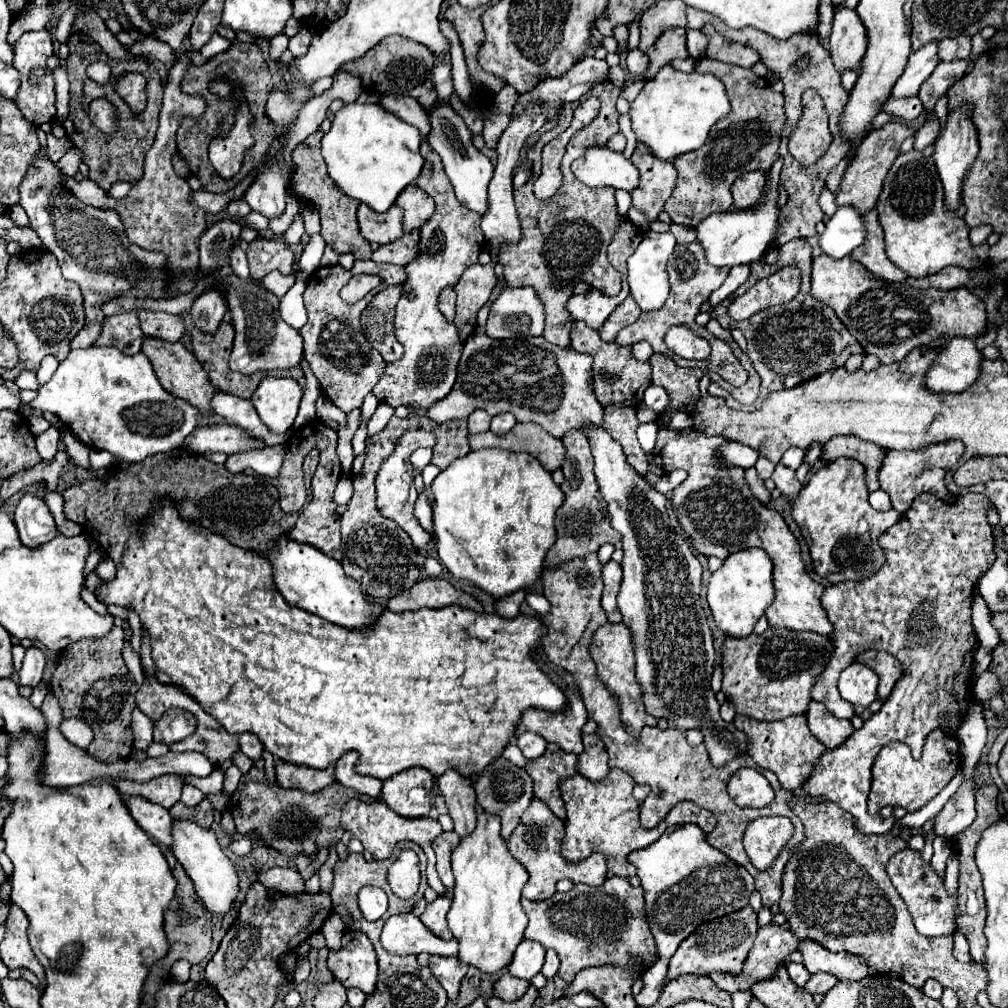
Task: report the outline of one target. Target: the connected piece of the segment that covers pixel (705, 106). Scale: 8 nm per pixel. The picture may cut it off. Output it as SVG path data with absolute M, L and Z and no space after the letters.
M667 64L643 86L637 100L631 102L631 122L639 142L643 142L657 158L673 160L679 154L701 148L713 124L725 118L729 108L729 96L717 76L701 74L697 70L679 72Z

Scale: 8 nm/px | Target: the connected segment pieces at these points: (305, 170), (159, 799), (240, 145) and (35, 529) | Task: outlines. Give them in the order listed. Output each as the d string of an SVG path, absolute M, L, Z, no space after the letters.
M317 130L311 136L307 136L305 142L301 142L293 152L291 152L291 160L293 160L293 176L291 176L291 184L309 184L309 204L313 208L317 208L319 216L321 216L321 232L323 232L323 240L327 244L331 244L335 248L337 254L343 252L351 252L357 260L369 260L371 258L371 246L369 242L359 234L359 226L357 226L357 206L359 202L353 200L351 196L347 198L345 194L339 192L339 188L333 184L333 180L329 180L329 172L327 172L327 164L323 162L321 156L321 138L323 132Z
M177 774L169 776L157 776L155 780L141 782L137 784L135 780L121 780L117 782L117 790L121 794L133 794L133 796L143 796L155 804L161 804L163 808L171 808L175 802L179 802L183 788L183 778Z
M241 104L231 134L227 138L215 138L209 144L209 160L223 178L233 178L239 172L243 154L253 144L253 136L249 134L249 124L251 124L249 108Z
M27 492L21 496L13 522L19 530L21 542L31 548L49 542L57 536L57 526L53 522L49 506L37 494Z

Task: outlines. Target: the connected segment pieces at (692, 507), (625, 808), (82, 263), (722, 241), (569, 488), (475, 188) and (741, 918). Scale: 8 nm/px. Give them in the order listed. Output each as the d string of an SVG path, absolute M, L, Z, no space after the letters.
M661 430L655 444L655 464L663 470L683 468L687 472L685 482L673 490L673 512L683 526L683 530L691 536L693 548L705 556L717 556L725 560L727 556L749 548L759 546L773 558L773 584L775 584L775 600L767 608L765 616L769 626L773 628L789 628L795 632L817 632L821 636L833 636L833 624L827 620L825 610L821 608L821 594L825 590L823 584L817 584L801 558L801 548L797 538L787 528L785 520L779 512L763 506L751 494L745 482L743 468L717 468L713 462L713 452L725 440L721 436L705 436L697 430Z
M611 768L605 780L601 782L591 782L583 778L581 774L563 780L561 782L561 796L565 800L565 810L567 810L567 820L565 820L565 838L561 844L561 854L565 860L583 860L593 852L601 852L607 858L607 866L613 874L629 878L637 874L637 868L627 860L627 856L633 850L641 850L649 844L653 844L669 826L677 824L697 824L703 832L711 832L715 828L715 816L709 810L699 808L693 802L679 802L673 806L673 810L667 814L661 824L657 824L651 830L637 828L633 830L633 802L637 802L631 794L635 782L629 774L623 770Z
M37 152L37 156L33 158L33 164L29 164L25 180L21 182L21 200L19 204L25 208L25 212L29 214L29 226L37 232L37 236L41 238L43 246L49 248L57 260L59 266L63 270L63 276L67 280L73 280L79 284L81 294L83 294L83 308L85 308L85 326L83 330L73 338L71 348L87 348L93 344L93 340L97 338L99 330L101 330L101 322L103 322L103 312L101 312L101 304L105 300L117 298L117 296L133 296L133 298L163 298L169 296L165 294L167 282L169 282L169 274L165 272L165 256L157 254L157 252L145 252L137 246L133 246L127 240L125 228L121 218L117 216L115 210L99 210L93 206L83 204L79 198L75 198L67 188L65 182L67 176L61 172L57 162L51 162L43 152Z
M779 158L769 174L767 182L763 188L763 202L755 208L747 210L729 210L723 214L711 214L705 218L695 230L697 230L697 240L705 248L705 258L713 266L737 266L737 264L749 264L759 260L765 250L771 246L771 242L777 238L777 228L779 228L779 206L777 206L777 192L779 192L779 174L781 174L783 160Z
M569 430L563 436L563 444L565 444L565 464L561 466L561 470L565 478L563 478L561 490L565 492L565 500L559 506L555 516L557 542L549 548L545 556L545 568L553 568L553 564L557 566L577 556L587 556L591 552L597 552L607 542L617 544L621 540L621 534L613 530L609 524L609 512L605 510L603 496L593 476L593 454L591 454L587 436L579 430Z
M443 56L443 58L437 60L437 64L433 68L433 86L435 86L435 92L437 92L437 104L427 110L431 130L425 136L425 142L441 156L445 172L451 180L453 188L455 188L457 200L463 206L467 206L467 208L471 208L479 214L485 214L485 210L487 210L487 186L493 178L493 164L483 152L479 152L473 146L471 130L467 128L465 120L451 106L453 78L451 78L451 60L449 60L449 56Z
M751 906L737 910L729 916L721 916L717 920L701 924L697 932L687 936L673 954L669 962L669 972L665 982L683 976L683 974L699 974L699 976L709 976L713 972L723 972L723 974L739 974L743 970L745 958L749 956L749 950L753 948L753 940L757 936L757 914L753 912Z

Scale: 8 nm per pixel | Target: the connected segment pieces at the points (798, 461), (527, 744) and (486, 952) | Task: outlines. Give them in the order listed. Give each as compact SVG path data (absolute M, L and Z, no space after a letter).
M789 448L783 458L781 458L781 464L785 464L787 468L793 468L797 470L801 464L803 464L803 458L805 458L805 452L801 448Z
M523 732L523 734L519 734L519 738L517 738L517 746L519 746L521 752L525 754L525 758L533 760L533 758L539 758L539 756L545 752L547 742L545 742L539 734L535 734L535 732Z
M477 808L475 830L469 836L463 836L451 852L455 888L453 904L447 912L447 924L459 940L459 960L477 966L487 974L493 974L511 962L527 926L527 916L519 902L521 890L527 884L527 872L509 852L499 828L497 814Z

